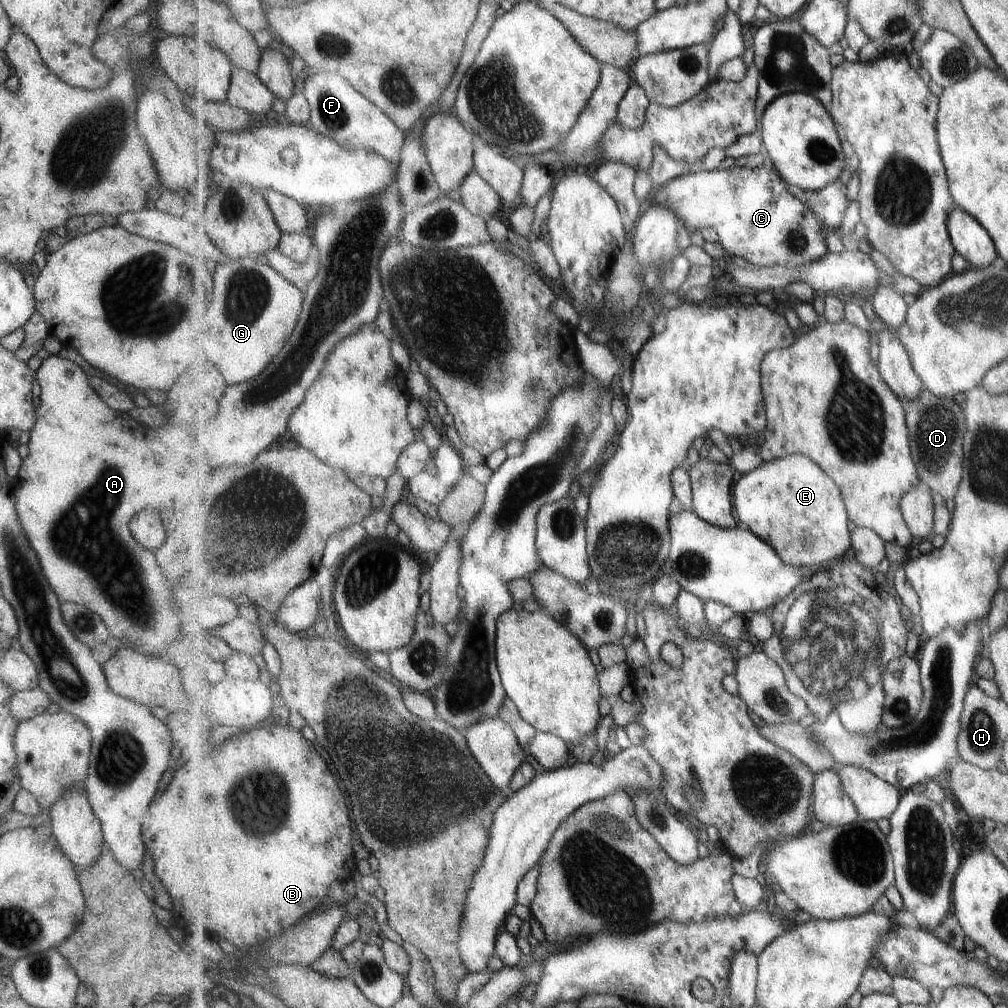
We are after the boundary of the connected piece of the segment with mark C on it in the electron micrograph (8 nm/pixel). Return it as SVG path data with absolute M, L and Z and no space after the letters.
M737 165L731 166L727 170L698 170L697 172L689 172L686 175L680 176L671 182L668 182L664 187L661 186L658 188L654 200L650 206L653 206L655 202L659 205L666 205L669 207L681 220L681 224L684 224L689 231L700 231L701 229L711 227L714 228L718 235L720 236L720 243L723 248L725 248L729 254L736 257L741 257L747 260L750 264L757 265L760 267L791 267L792 269L800 269L804 266L812 265L817 261L820 261L827 253L830 252L826 242L828 236L823 236L823 228L819 224L819 220L815 218L815 214L811 212L807 205L803 204L799 197L791 193L791 190L788 188L786 180L780 175L776 170L771 170L770 168L747 168L747 167L738 167Z

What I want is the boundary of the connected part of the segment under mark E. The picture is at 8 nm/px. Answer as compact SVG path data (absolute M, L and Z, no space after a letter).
M805 455L764 461L751 472L741 474L733 496L739 520L768 542L791 566L821 569L827 562L845 558L852 548L851 518L841 489Z

